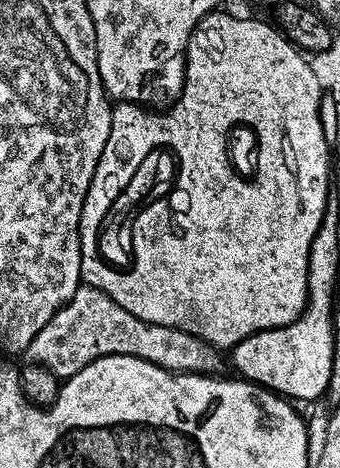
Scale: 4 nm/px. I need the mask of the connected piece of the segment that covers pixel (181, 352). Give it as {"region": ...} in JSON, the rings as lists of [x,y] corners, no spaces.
{"region":[[[81,285],[74,297],[70,297],[70,301],[66,301],[66,305],[62,305],[58,313],[38,329],[34,341],[30,341],[26,359],[50,369],[50,373],[63,381],[86,369],[86,365],[111,355],[138,357],[177,374],[213,374],[220,365],[221,354],[212,344],[183,327],[142,321],[134,317],[134,313],[126,313],[118,301],[97,287]]]}

